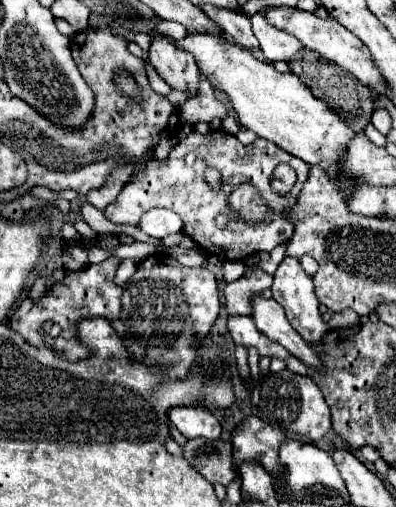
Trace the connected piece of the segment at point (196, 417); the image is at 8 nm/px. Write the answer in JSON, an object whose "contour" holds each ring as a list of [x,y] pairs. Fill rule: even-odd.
{"contour":[[[204,405],[172,407],[168,419],[186,439],[194,439],[194,437],[218,439],[222,431],[218,419]]]}

